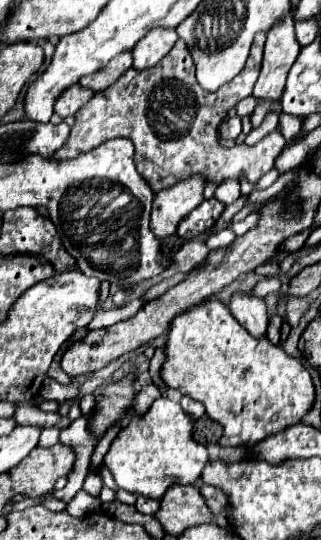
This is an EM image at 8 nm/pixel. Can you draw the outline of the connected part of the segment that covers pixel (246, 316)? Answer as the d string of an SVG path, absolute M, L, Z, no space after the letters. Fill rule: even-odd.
M235 294L229 306L231 314L249 330L251 336L265 336L269 326L269 314L265 302L257 296L249 294Z

